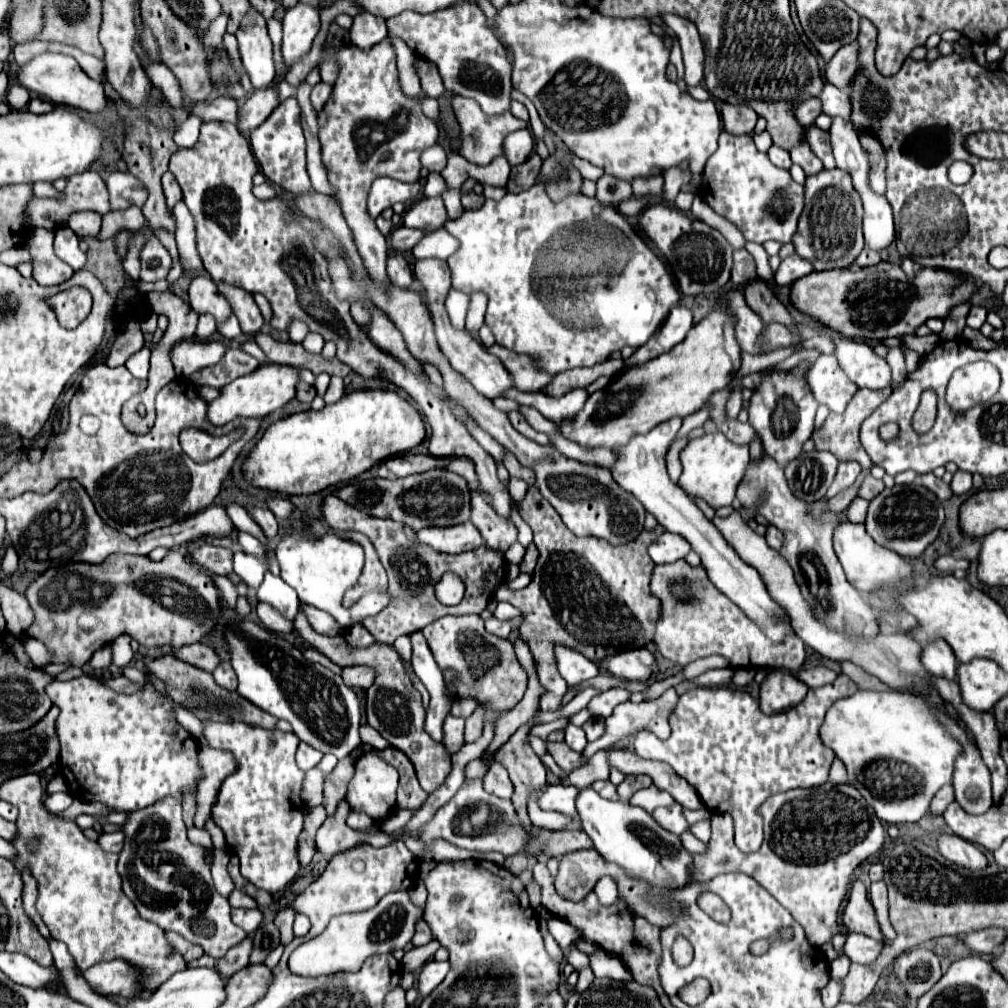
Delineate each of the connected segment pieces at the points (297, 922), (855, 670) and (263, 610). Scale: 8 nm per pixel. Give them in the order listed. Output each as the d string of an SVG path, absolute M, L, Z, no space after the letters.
M296 914L296 918L294 918L294 934L296 934L296 936L306 936L308 930L310 930L310 920L308 920L308 916Z
M844 661L839 665L841 668L841 674L848 676L858 685L858 688L874 689L877 691L884 691L889 689L889 687L886 684L882 683L879 679L868 675L860 667L854 665L849 661Z
M260 602L260 604L256 606L256 612L258 612L258 618L262 620L262 624L264 624L270 632L274 632L274 634L282 634L282 636L292 632L292 624L290 624L288 620L284 620L272 606Z

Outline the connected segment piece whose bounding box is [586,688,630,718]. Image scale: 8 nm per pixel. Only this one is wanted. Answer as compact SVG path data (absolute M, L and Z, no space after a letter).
M624 688L622 690L608 690L608 692L602 692L602 694L598 694L598 696L594 696L590 702L588 702L588 706L586 706L586 710L592 714L592 716L596 716L596 718L608 718L610 714L612 714L612 710L618 706L618 704L622 704L622 702L626 702L630 698L630 692L626 692Z

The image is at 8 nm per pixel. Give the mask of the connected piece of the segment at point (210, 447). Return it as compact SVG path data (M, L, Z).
M184 430L180 434L180 444L184 454L188 454L194 462L208 462L220 456L226 446L230 446L242 435L239 430L234 436L222 436L222 438L212 438L200 430Z

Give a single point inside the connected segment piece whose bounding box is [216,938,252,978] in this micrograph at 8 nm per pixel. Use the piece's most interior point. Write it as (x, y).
(237, 958)

